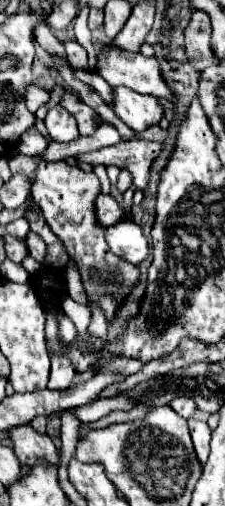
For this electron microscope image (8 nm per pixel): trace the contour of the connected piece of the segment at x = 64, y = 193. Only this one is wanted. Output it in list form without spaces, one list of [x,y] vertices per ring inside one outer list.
[[[66,161],[40,163],[36,167],[34,183],[32,183],[32,189],[30,191],[32,191],[34,201],[40,205],[42,213],[44,213],[44,219],[50,225],[50,229],[62,239],[62,243],[68,249],[68,255],[76,259],[76,265],[80,269],[82,283],[84,283],[84,289],[86,289],[88,299],[92,299],[96,305],[100,305],[104,309],[104,313],[106,313],[106,319],[110,321],[112,315],[114,315],[114,311],[116,311],[116,307],[118,307],[118,303],[130,293],[130,287],[138,281],[140,271],[138,271],[136,265],[130,265],[130,263],[126,263],[126,261],[122,261],[122,259],[118,259],[116,255],[110,253],[108,243],[104,239],[104,229],[94,219],[94,199],[100,193],[100,181],[98,181],[98,177],[94,173],[82,171],[76,165],[68,165]]]

